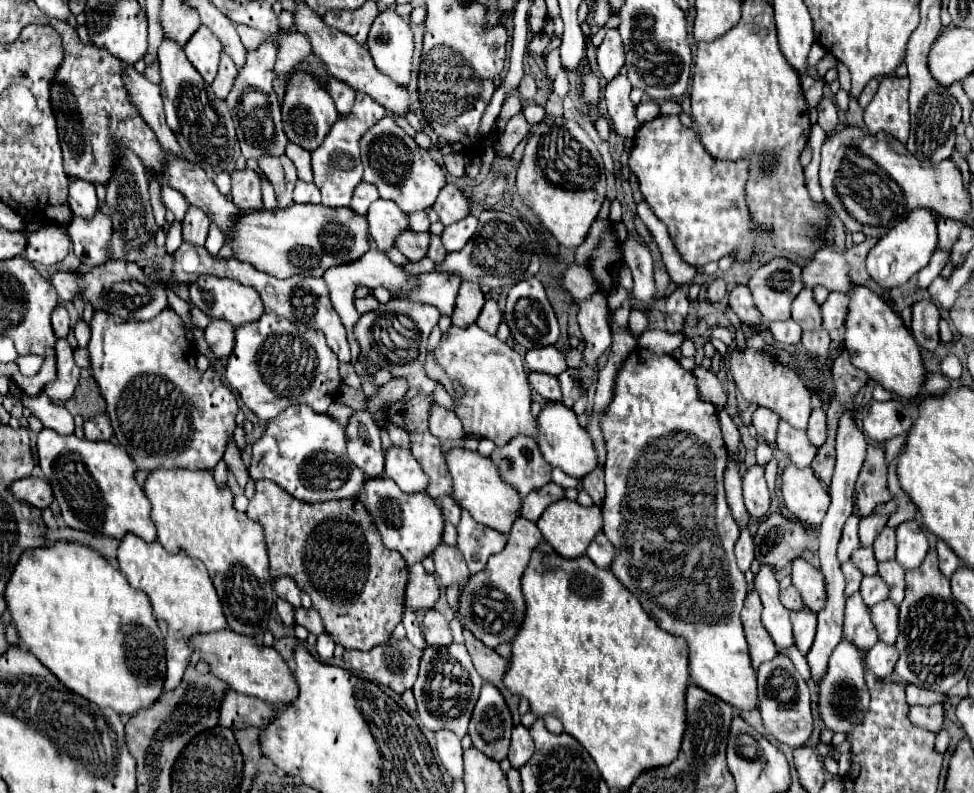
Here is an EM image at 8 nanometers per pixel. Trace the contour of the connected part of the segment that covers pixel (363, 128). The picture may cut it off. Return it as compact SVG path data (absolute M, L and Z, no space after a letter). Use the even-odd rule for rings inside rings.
M358 92L352 114L348 118L340 118L332 130L328 132L326 140L318 150L312 152L312 170L314 170L314 184L322 192L324 206L350 206L350 198L354 188L362 180L362 162L360 162L360 138L380 120L386 116L386 110L368 94Z

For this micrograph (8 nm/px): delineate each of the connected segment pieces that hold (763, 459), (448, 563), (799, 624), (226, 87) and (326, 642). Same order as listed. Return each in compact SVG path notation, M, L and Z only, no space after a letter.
M760 442L758 444L758 448L756 448L756 462L760 464L760 466L766 466L770 460L772 460L772 448L766 444L766 442Z
M444 542L434 550L432 554L434 562L436 562L436 574L440 576L442 584L446 588L450 586L458 586L458 590L462 592L464 586L468 586L468 578L470 572L466 568L464 556L460 554L458 548L450 548Z
M808 608L792 612L792 626L794 626L794 638L798 650L806 656L816 634L816 614Z
M222 52L220 70L218 70L216 80L212 82L212 88L214 88L214 92L216 92L218 98L226 98L226 94L232 90L232 84L236 80L236 74L238 74L238 70L236 70L234 62L230 60L230 56L226 52Z
M320 634L318 636L318 644L316 644L316 652L318 652L318 656L320 656L320 660L330 660L332 658L332 654L334 654L334 640L332 640L332 636L330 634Z

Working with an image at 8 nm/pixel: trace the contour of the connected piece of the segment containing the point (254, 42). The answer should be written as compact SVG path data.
M236 26L236 28L238 28L238 34L240 34L240 38L242 38L242 44L244 44L248 50L256 50L256 48L266 40L266 36L264 36L262 32L258 32L258 30L250 28L250 26Z

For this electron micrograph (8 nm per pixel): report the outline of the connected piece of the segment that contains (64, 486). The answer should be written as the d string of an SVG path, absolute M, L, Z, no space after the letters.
M44 428L38 434L38 464L46 476L46 480L52 484L56 502L60 504L62 518L66 526L84 530L94 536L108 536L122 540L126 534L134 534L142 538L144 542L154 542L158 532L156 524L150 518L150 502L144 494L144 490L136 482L136 464L132 458L126 454L122 446L114 446L112 442L90 442L86 438L76 438L72 436L62 436L56 434L50 428Z

